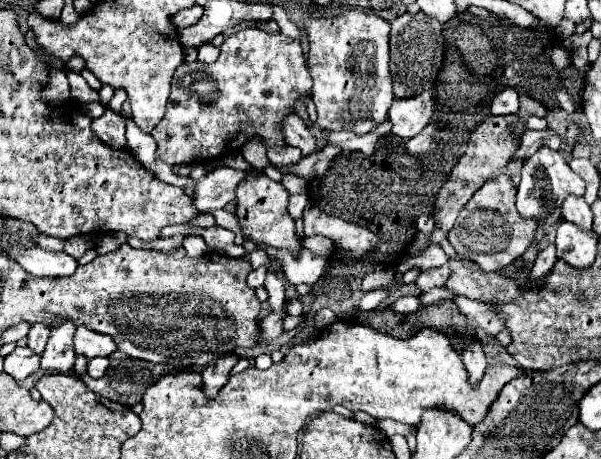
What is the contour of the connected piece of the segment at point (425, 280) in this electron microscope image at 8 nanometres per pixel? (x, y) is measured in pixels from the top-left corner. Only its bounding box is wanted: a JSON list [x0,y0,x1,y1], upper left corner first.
[416,266,450,292]

